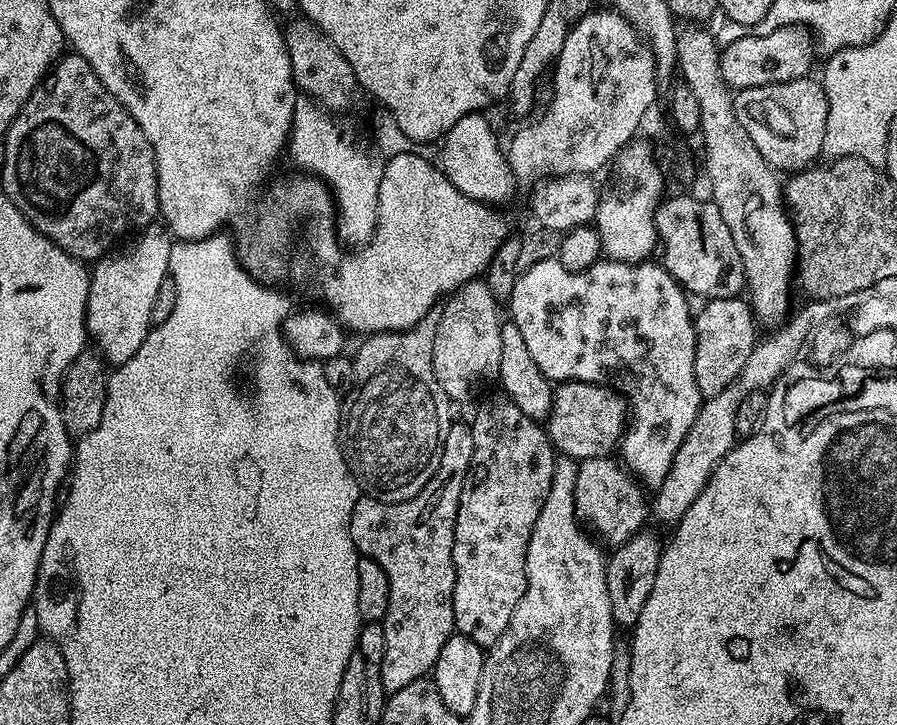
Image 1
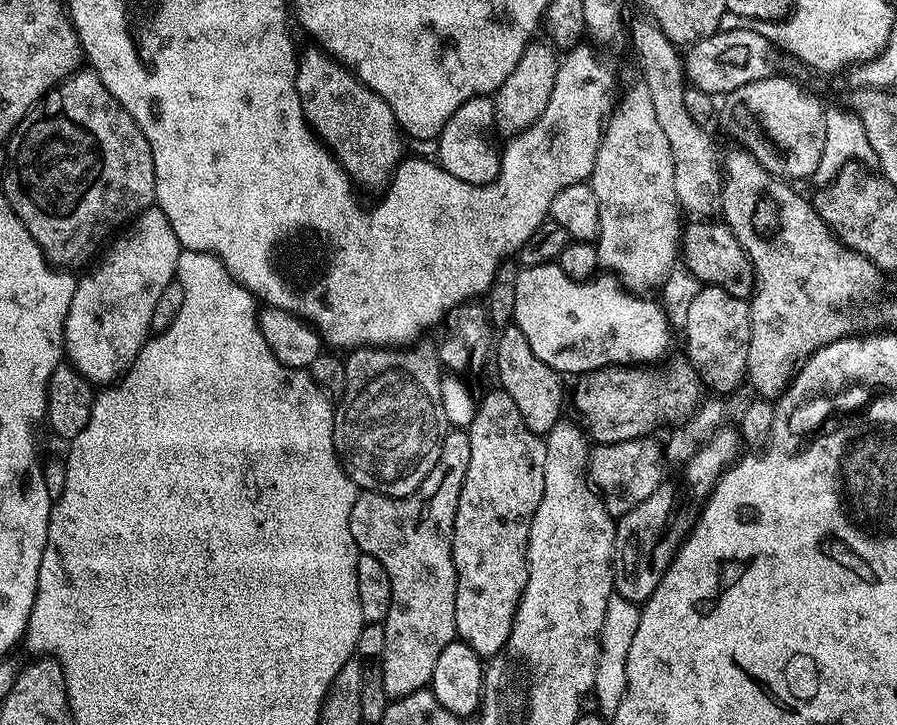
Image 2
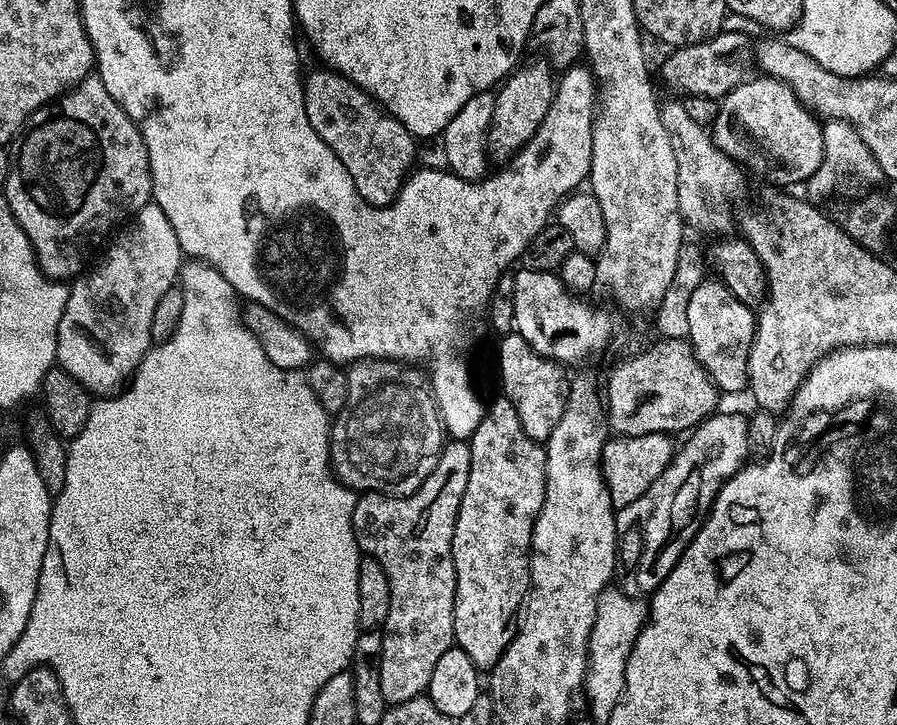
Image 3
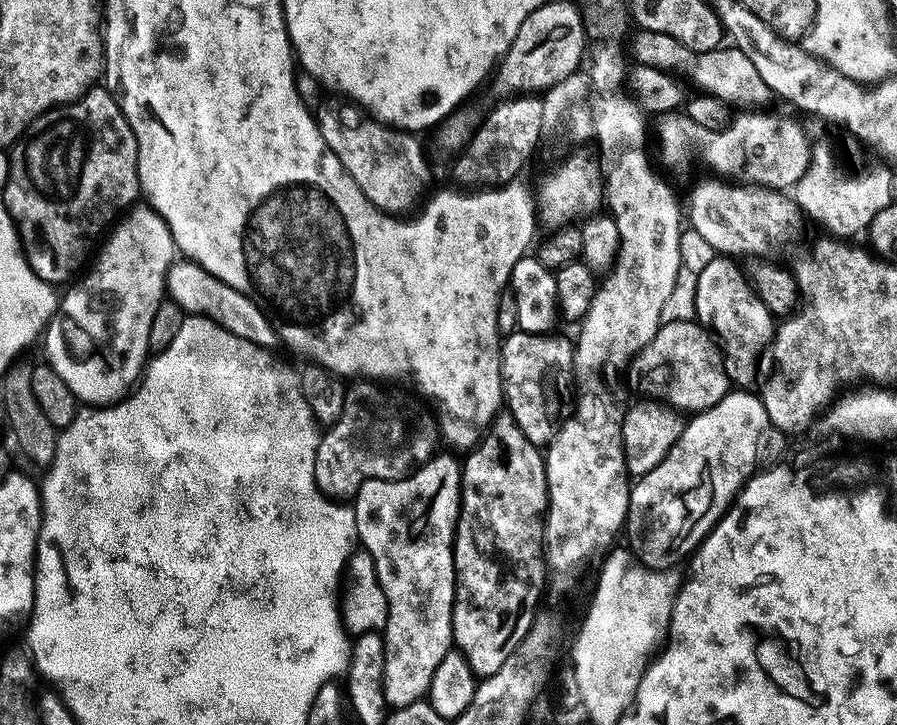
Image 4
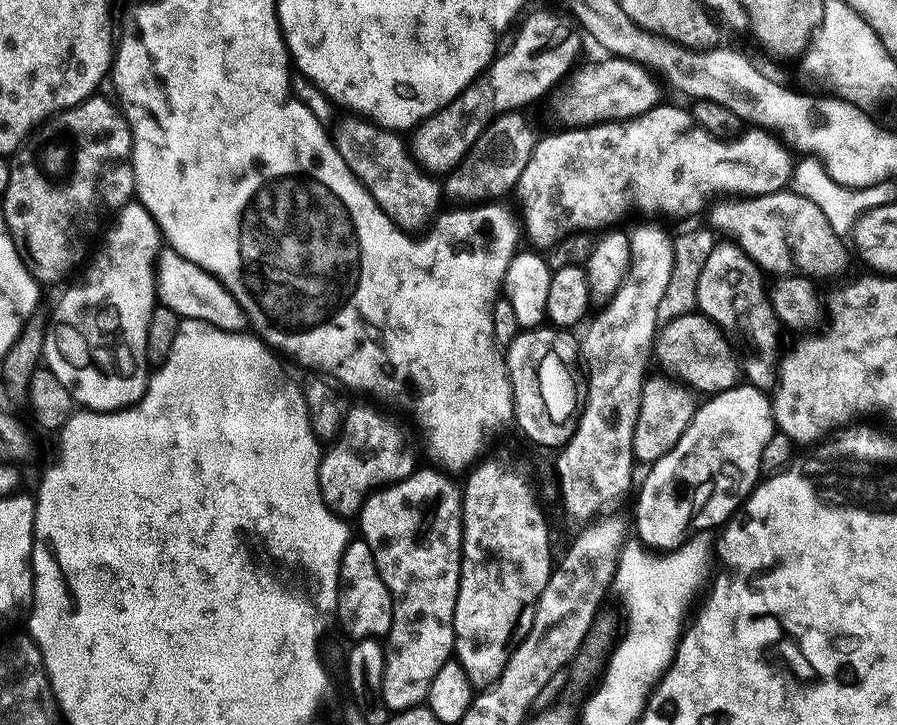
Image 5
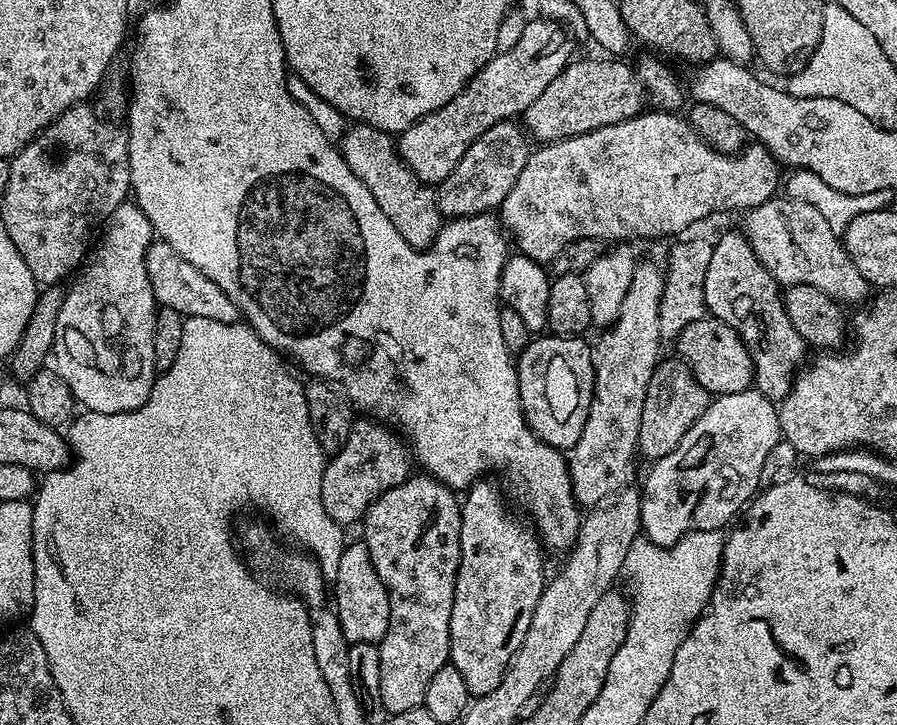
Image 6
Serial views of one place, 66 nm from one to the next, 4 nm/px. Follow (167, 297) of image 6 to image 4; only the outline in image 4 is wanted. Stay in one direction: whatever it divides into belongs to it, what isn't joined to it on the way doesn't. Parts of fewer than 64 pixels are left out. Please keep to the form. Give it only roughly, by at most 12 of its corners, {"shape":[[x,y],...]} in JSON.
{"shape":[[180,258],[166,292],[185,314],[272,350],[281,343],[255,302]]}

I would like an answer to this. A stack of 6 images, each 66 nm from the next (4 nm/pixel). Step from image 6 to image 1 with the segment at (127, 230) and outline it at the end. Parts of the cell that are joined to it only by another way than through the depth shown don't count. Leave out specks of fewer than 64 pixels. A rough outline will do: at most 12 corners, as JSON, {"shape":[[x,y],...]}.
{"shape":[[141,231],[90,268],[84,326],[112,366],[134,358],[173,241]]}

